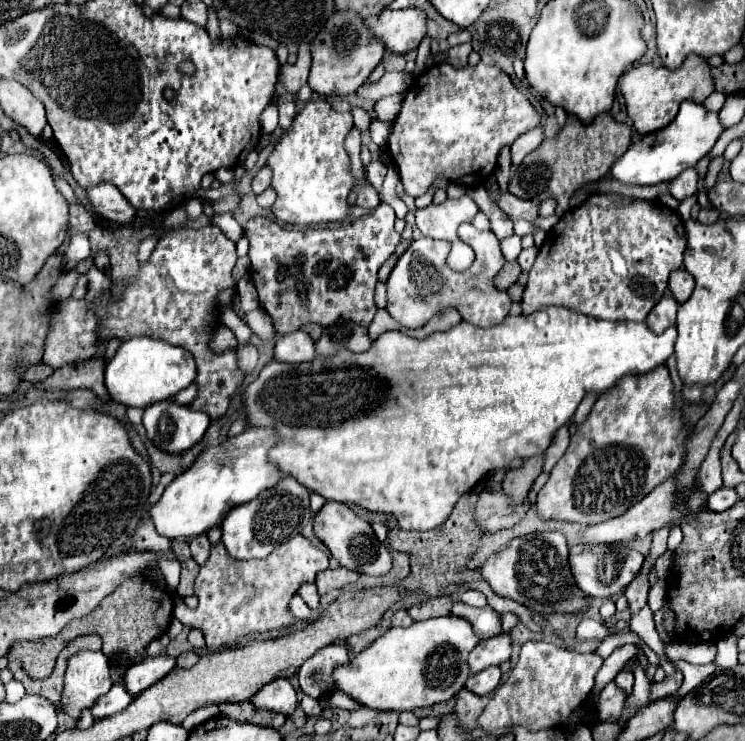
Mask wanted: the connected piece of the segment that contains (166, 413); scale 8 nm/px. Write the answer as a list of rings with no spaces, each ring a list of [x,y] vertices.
[[[172,398],[156,402],[144,412],[144,428],[148,438],[164,452],[190,450],[206,432],[210,416],[206,412],[190,410],[190,406],[176,404]]]

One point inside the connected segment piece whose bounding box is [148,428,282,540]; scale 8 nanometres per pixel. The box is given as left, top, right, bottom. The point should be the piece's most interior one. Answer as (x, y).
(236, 471)

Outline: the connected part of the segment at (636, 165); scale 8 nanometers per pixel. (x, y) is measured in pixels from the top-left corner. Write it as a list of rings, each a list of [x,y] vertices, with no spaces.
[[[684,100],[680,104],[678,116],[666,128],[646,134],[644,138],[634,142],[628,148],[628,152],[620,160],[616,160],[610,174],[624,184],[640,184],[640,186],[650,184],[652,186],[658,182],[668,182],[676,178],[682,170],[696,166],[696,162],[712,150],[712,146],[716,144],[722,132],[724,132],[724,126],[716,112],[708,112],[704,104]]]

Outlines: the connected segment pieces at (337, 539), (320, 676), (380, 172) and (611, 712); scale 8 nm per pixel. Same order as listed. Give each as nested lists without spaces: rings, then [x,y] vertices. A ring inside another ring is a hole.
[[[326,502],[318,514],[314,516],[314,534],[324,546],[330,550],[332,558],[338,560],[340,566],[360,572],[360,574],[370,574],[370,576],[382,576],[388,574],[392,568],[392,558],[388,548],[376,538],[372,526],[362,520],[350,506],[340,504],[340,502]]]
[[[330,644],[320,648],[312,658],[308,658],[300,670],[298,680],[304,694],[320,698],[334,690],[334,670],[350,660],[344,644]]]
[[[372,160],[370,166],[366,168],[366,178],[368,182],[376,188],[378,192],[382,190],[382,180],[386,176],[386,166],[380,162],[380,160]]]
[[[614,682],[606,684],[596,702],[596,718],[600,722],[618,722],[620,708],[624,706],[624,698],[626,694]]]

